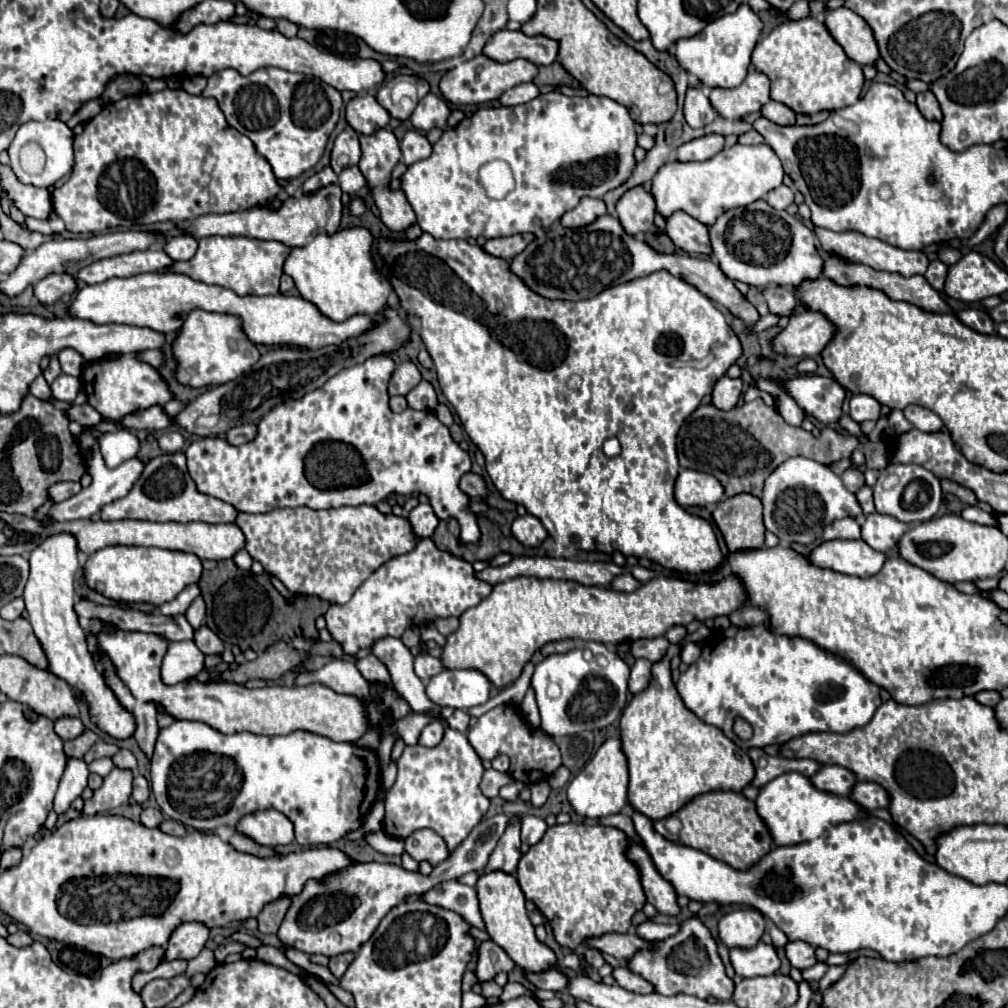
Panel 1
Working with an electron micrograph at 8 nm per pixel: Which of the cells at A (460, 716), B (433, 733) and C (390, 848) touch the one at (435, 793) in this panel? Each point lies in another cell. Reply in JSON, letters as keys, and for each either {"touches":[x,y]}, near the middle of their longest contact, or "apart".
{"A":{"touches":[454,728]},"B":{"touches":[437,744]},"C":{"touches":[390,835]}}

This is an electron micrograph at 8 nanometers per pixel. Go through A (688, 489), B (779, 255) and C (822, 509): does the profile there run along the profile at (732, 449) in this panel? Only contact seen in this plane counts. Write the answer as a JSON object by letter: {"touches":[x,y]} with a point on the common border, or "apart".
{"A":{"touches":[708,474]},"B":"apart","C":{"touches":[786,460]}}

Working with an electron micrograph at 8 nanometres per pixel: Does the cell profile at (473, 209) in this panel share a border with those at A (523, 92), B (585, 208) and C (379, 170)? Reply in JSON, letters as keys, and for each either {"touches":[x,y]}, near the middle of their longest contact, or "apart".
{"A":{"touches":[520,104]},"B":{"touches":[578,203]},"C":{"touches":[410,204]}}

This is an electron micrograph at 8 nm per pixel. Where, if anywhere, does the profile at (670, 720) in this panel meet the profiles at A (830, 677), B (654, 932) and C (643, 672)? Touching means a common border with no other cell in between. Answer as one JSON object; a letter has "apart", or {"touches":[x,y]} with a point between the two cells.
{"A":{"touches":[707,722]},"B":"apart","C":{"touches":[648,683]}}

